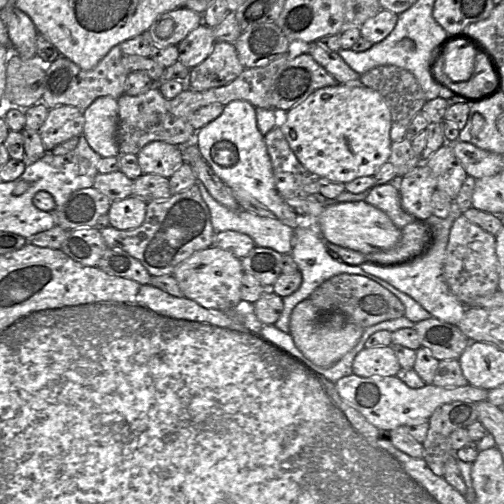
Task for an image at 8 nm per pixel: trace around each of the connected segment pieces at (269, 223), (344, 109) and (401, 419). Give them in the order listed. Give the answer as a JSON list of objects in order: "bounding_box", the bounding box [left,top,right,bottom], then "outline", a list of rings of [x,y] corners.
[{"bounding_box":[196,181,432,333],"outline":[[[197,181],[196,183],[199,187],[204,202],[209,208],[211,223],[216,233],[231,230],[247,234],[253,239],[256,246],[272,248],[282,255],[290,254],[297,264],[298,270],[302,274],[302,283],[297,291],[289,296],[282,297],[283,311],[280,318],[274,324],[274,326],[279,330],[285,333],[289,333],[290,317],[295,306],[301,301],[308,299],[312,292],[315,291],[323,282],[339,274],[361,275],[377,282],[379,285],[394,294],[401,301],[405,308],[404,316],[415,324],[432,317],[432,315],[414,299],[412,299],[407,294],[399,291],[388,282],[365,272],[359,265],[349,265],[342,262],[338,258],[333,258],[330,255],[330,250],[328,250],[328,248],[326,247],[323,237],[316,236],[314,233],[305,228],[292,228],[286,224],[283,224],[280,220],[276,218],[260,217],[246,210],[231,210],[215,200],[200,181]]]},{"bounding_box":[278,83,391,184],"outline":[[[339,83],[316,90],[287,112],[280,112],[278,127],[297,159],[312,175],[335,183],[346,184],[359,177],[373,176],[389,160],[391,153],[389,107],[377,91],[360,83]]]},{"bounding_box":[335,374,489,431],"outline":[[[355,374],[337,380],[335,389],[347,404],[359,411],[371,424],[386,431],[392,431],[399,426],[413,426],[428,422],[434,411],[445,403],[461,400],[478,403],[486,401],[489,391],[469,384],[457,388],[426,384],[422,388],[414,389],[397,376],[360,377]]]}]

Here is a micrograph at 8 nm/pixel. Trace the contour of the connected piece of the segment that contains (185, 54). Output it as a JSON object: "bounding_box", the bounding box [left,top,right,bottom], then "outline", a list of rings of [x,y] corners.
{"bounding_box":[177,23,215,69],"outline":[[[204,23],[200,24],[177,45],[178,61],[192,69],[211,54],[215,42],[212,28]]]}

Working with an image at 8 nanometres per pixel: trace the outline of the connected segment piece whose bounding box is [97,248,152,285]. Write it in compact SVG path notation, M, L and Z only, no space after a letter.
M107 248L97 266L109 275L151 284L152 276L142 263L120 248Z

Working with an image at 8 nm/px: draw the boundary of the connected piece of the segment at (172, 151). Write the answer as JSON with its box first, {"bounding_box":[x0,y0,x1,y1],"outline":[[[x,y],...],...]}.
{"bounding_box":[137,141,185,178],"outline":[[[153,141],[145,145],[137,154],[143,174],[157,174],[170,178],[185,163],[182,146],[162,141]]]}

